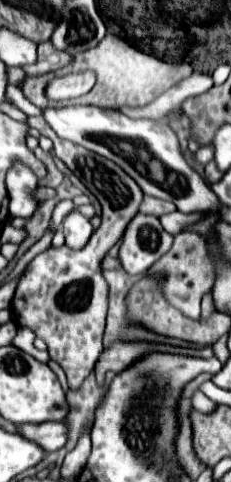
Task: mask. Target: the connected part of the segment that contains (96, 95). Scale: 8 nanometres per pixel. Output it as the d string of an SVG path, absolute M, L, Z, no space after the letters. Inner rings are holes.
M106 35L102 39L102 43L90 51L78 53L74 57L74 63L56 71L56 73L48 73L42 77L26 77L22 91L24 95L36 105L36 107L52 107L52 105L76 105L76 103L96 103L96 105L104 105L104 107L112 107L112 109L120 109L120 107L144 107L148 103L152 103L158 95L162 95L166 89L170 89L172 85L180 83L182 79L192 75L192 67L182 63L182 65L170 65L162 59L156 59L154 55L146 55L138 49L134 49L132 45L128 45L124 39L116 37L116 35ZM82 71L94 71L96 73L96 85L94 91L86 93L84 97L78 99L68 99L68 101L50 101L46 97L46 87L52 79L56 77L64 77L68 73L82 73Z

